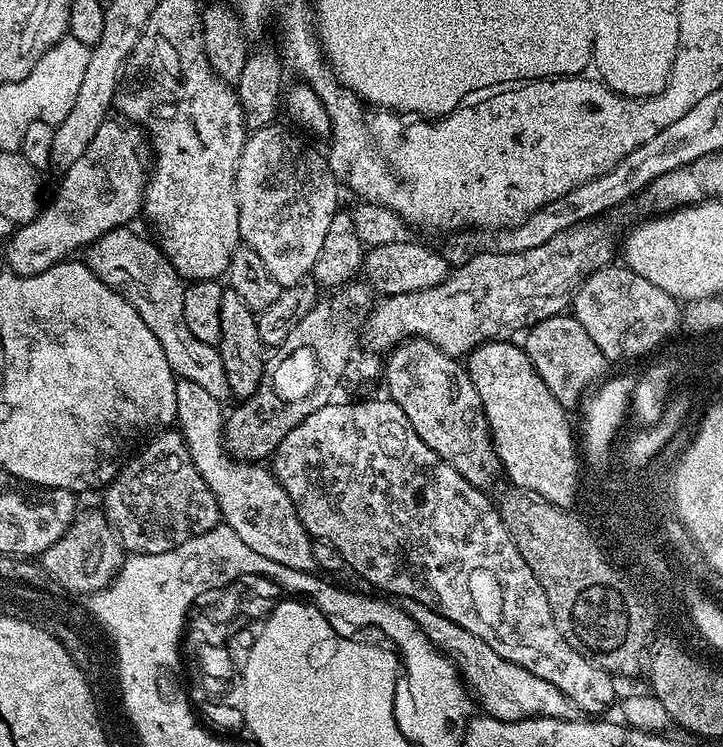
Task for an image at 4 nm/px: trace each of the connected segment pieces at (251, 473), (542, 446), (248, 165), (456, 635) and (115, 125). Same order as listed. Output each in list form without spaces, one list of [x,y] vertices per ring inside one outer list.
[[[177,379],[176,381],[176,424],[178,425],[178,431],[183,436],[186,446],[190,450],[190,458],[194,462],[194,466],[198,466],[198,474],[202,474],[202,482],[206,482],[206,486],[210,486],[210,490],[214,494],[214,498],[218,502],[220,507],[220,515],[223,523],[230,530],[234,530],[234,534],[238,534],[238,538],[242,538],[242,542],[246,542],[246,546],[250,546],[250,550],[255,550],[257,554],[262,554],[262,558],[270,558],[270,562],[279,562],[281,566],[290,566],[290,570],[302,570],[303,572],[316,572],[316,562],[314,560],[314,554],[312,553],[312,541],[313,537],[308,535],[308,531],[302,526],[302,522],[298,518],[296,513],[296,507],[294,502],[290,502],[290,494],[286,494],[286,490],[276,480],[276,473],[269,470],[263,463],[247,463],[242,460],[233,459],[229,455],[227,449],[224,446],[224,422],[226,417],[225,409],[222,407],[221,401],[215,400],[210,394],[206,394],[206,390],[202,390],[202,386],[194,386],[194,382],[189,380]]]
[[[507,339],[489,340],[487,344],[478,344],[471,349],[466,356],[466,367],[470,378],[474,382],[474,387],[481,395],[482,406],[484,407],[484,414],[489,422],[489,430],[492,432],[493,446],[496,449],[497,456],[500,459],[500,467],[503,475],[509,476],[512,479],[511,483],[518,488],[524,488],[528,492],[537,492],[542,494],[542,498],[546,498],[550,503],[559,501],[559,504],[565,504],[572,501],[572,489],[575,484],[575,457],[572,454],[572,445],[566,442],[568,439],[568,427],[564,424],[564,419],[561,416],[560,409],[562,405],[558,402],[558,398],[554,398],[550,394],[550,390],[546,390],[546,382],[542,382],[542,378],[538,378],[538,374],[534,370],[534,366],[530,362],[528,355],[524,353],[523,347],[519,343],[509,342]]]
[[[277,122],[267,124],[264,128],[257,128],[245,139],[242,154],[238,158],[238,166],[236,167],[236,197],[238,198],[238,230],[243,247],[254,250],[254,254],[258,254],[258,258],[262,258],[266,270],[270,270],[270,274],[274,274],[274,279],[280,283],[281,288],[289,288],[300,280],[309,279],[314,262],[318,262],[318,253],[322,251],[322,242],[326,239],[326,229],[338,211],[339,204],[336,203],[340,200],[340,192],[336,189],[338,181],[332,173],[332,167],[328,165],[325,153],[323,151],[315,152],[306,141],[299,140],[290,129],[283,128],[282,124]]]
[[[404,600],[402,607],[410,618],[426,634],[426,638],[444,653],[449,660],[455,664],[460,671],[460,678],[468,685],[475,703],[480,704],[487,715],[493,716],[495,720],[529,720],[535,716],[545,716],[546,718],[558,718],[559,720],[579,720],[582,713],[577,708],[576,703],[558,686],[546,682],[544,678],[538,678],[538,674],[530,674],[522,666],[514,662],[506,662],[502,654],[494,654],[490,646],[478,634],[470,634],[470,630],[462,630],[450,618],[430,610],[422,602],[417,600]]]
[[[110,118],[104,121],[93,141],[86,146],[85,153],[63,171],[60,186],[50,204],[47,203],[31,222],[15,229],[16,234],[6,248],[4,262],[16,276],[33,277],[35,274],[42,274],[43,270],[48,270],[50,266],[59,264],[76,253],[74,251],[78,248],[88,247],[110,229],[129,225],[132,222],[130,220],[141,213],[144,186],[148,177],[148,166],[147,163],[144,164],[146,156],[142,146],[143,135],[137,127],[114,120]]]

